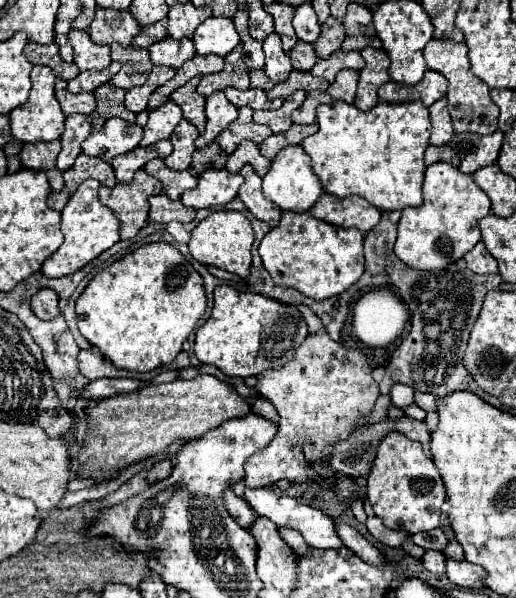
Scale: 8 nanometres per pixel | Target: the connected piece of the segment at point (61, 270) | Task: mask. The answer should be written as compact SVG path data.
M88 179L76 189L76 193L66 203L66 207L62 211L64 243L60 245L60 249L50 259L44 261L42 273L46 277L64 277L68 273L76 273L86 263L90 263L100 253L104 253L106 249L110 249L114 243L120 241L120 235L118 235L120 221L116 219L116 215L108 207L104 207L100 203L98 187L100 187L100 183L96 179Z

